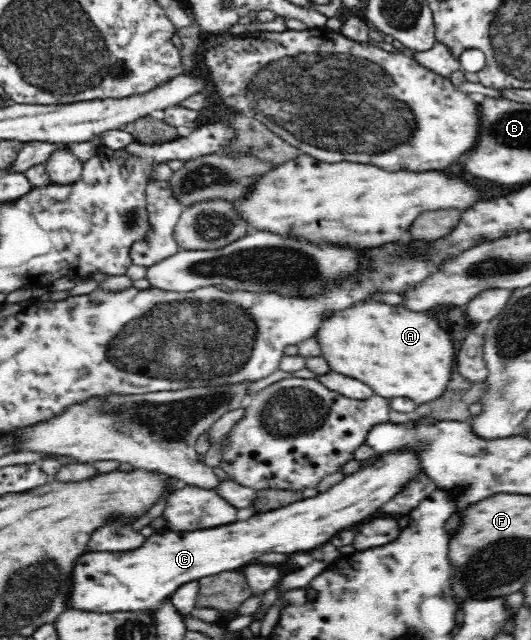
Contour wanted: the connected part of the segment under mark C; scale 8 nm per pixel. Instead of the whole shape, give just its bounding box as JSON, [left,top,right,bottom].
[67,452,421,614]

